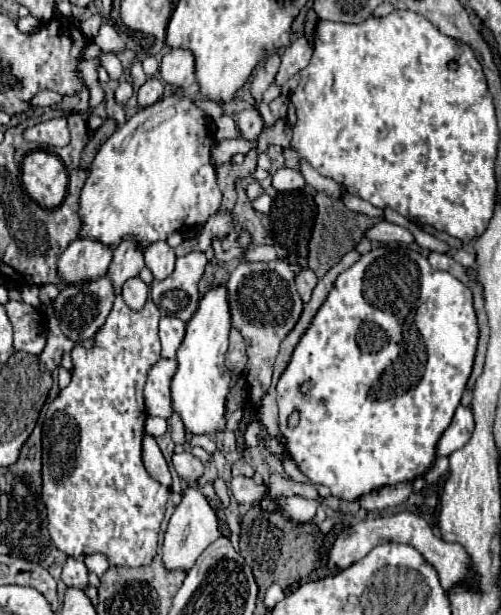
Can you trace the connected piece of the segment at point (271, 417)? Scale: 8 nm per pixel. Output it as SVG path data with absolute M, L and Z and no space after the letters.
M275 385L269 387L269 393L261 399L261 405L257 409L257 421L265 425L265 429L279 439L277 431L277 405L275 405Z

